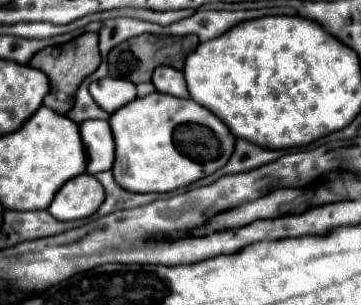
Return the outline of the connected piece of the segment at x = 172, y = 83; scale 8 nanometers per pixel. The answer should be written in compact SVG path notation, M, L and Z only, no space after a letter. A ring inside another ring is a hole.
M159 66L153 72L153 84L163 94L173 94L177 98L187 98L189 96L183 72L179 72L179 70L171 68L171 66Z

